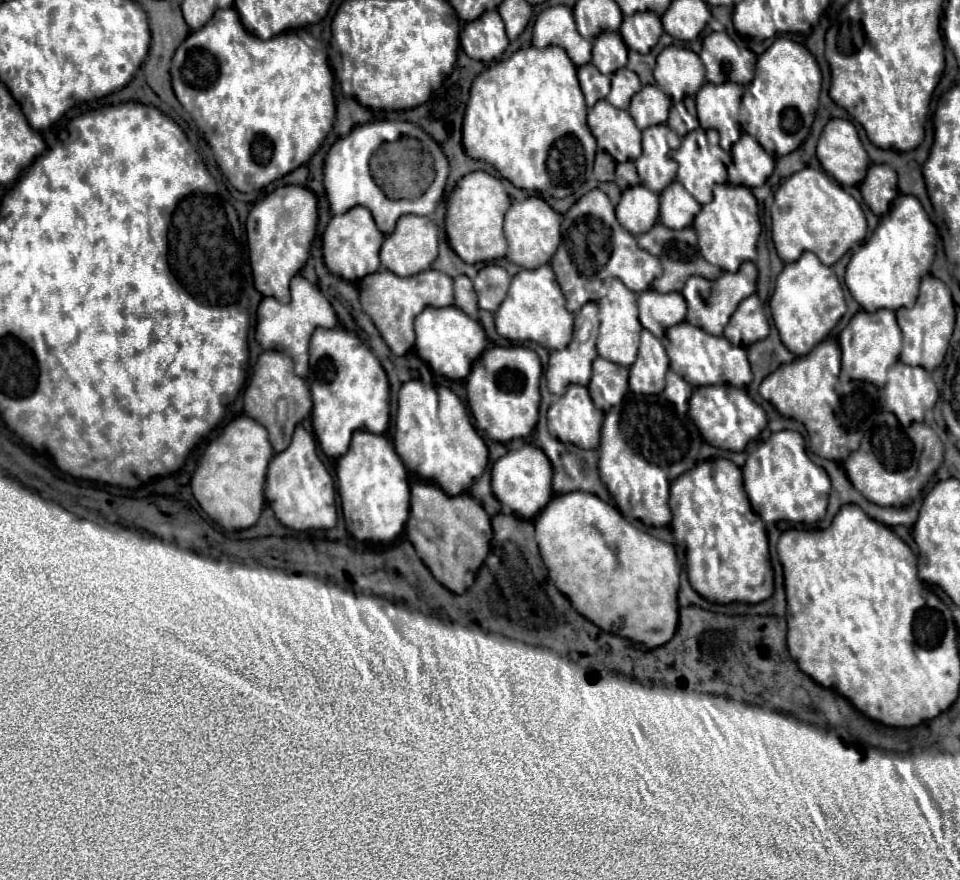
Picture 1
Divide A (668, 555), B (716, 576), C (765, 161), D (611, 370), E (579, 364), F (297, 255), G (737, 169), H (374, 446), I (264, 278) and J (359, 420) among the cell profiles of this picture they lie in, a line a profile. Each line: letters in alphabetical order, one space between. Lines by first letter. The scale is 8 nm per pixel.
A
B
C G
D
E
F I
H
J

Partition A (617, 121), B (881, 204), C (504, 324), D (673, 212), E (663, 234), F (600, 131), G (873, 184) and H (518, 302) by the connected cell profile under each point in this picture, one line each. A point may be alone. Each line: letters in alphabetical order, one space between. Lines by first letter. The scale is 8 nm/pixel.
A F
B G
C H
D
E

